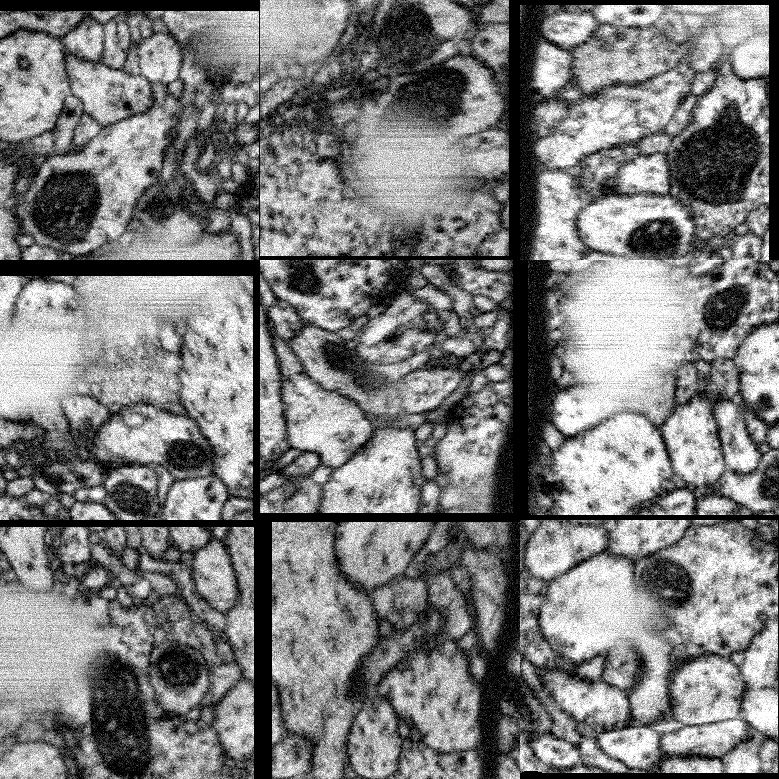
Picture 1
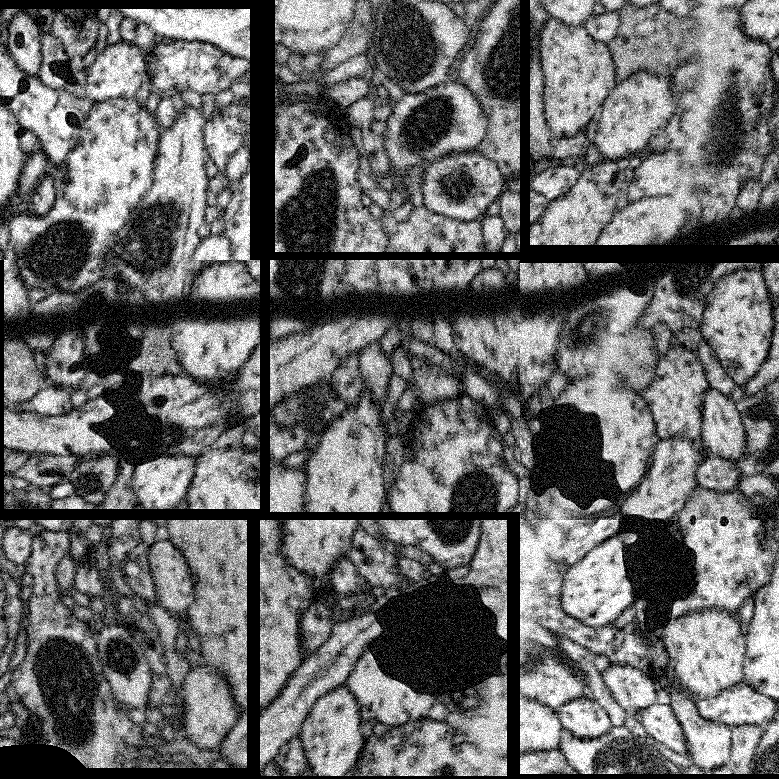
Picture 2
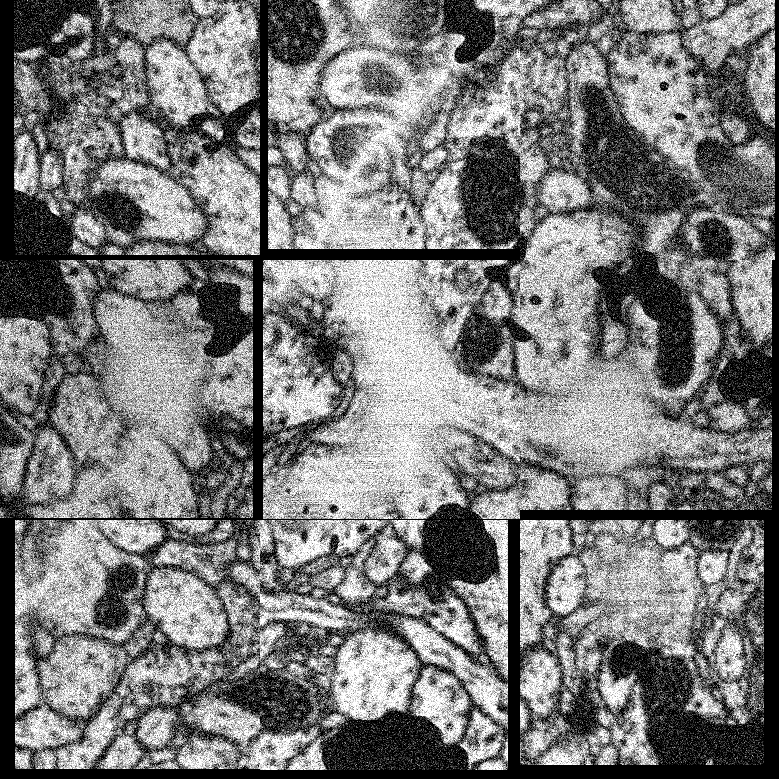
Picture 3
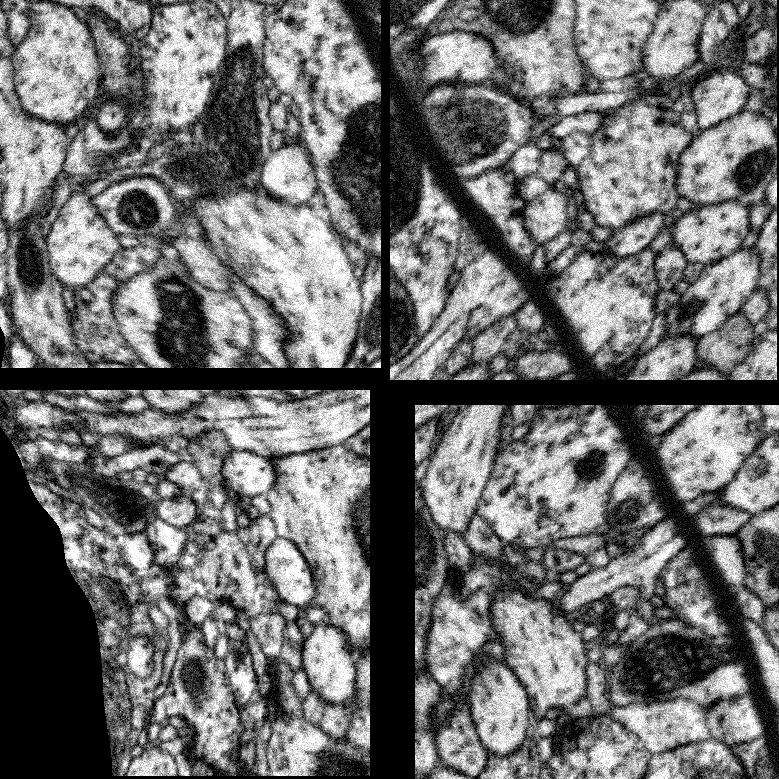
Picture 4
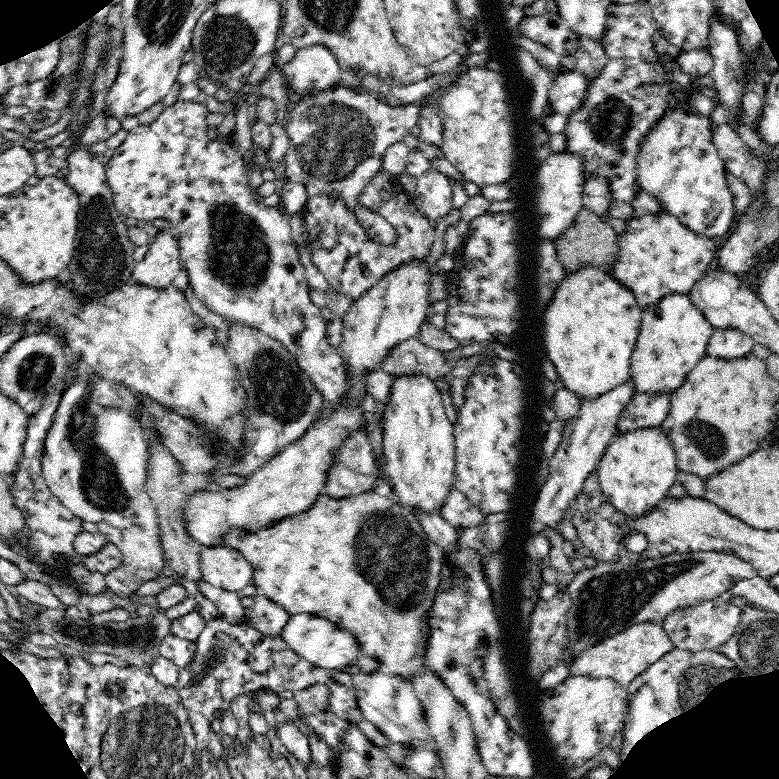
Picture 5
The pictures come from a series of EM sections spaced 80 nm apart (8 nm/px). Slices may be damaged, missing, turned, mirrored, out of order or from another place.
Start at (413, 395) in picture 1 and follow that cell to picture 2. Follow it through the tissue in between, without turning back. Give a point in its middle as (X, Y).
(376, 370)

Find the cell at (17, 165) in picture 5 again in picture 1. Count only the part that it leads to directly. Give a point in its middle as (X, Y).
(160, 56)

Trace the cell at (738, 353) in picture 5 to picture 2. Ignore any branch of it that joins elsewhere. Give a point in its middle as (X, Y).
(717, 474)

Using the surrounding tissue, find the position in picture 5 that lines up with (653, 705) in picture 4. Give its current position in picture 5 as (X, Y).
(610, 646)

